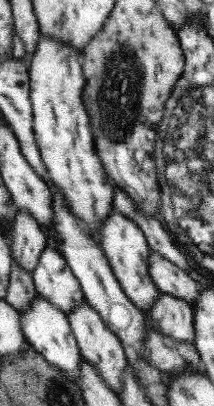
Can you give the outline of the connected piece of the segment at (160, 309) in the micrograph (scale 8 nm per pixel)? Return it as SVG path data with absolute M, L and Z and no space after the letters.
M160 293L151 313L156 329L170 337L195 343L195 309L186 299Z

